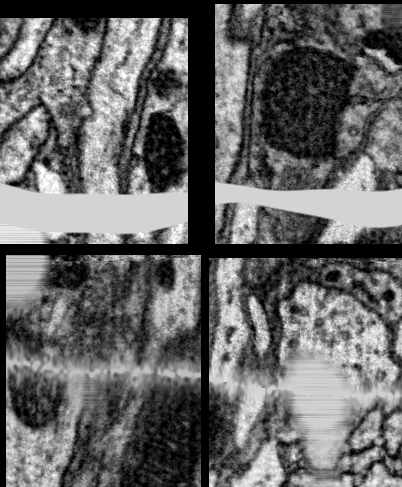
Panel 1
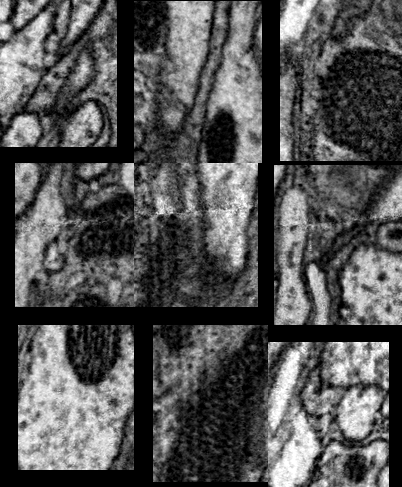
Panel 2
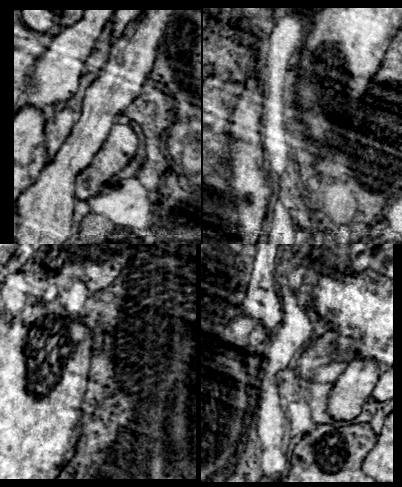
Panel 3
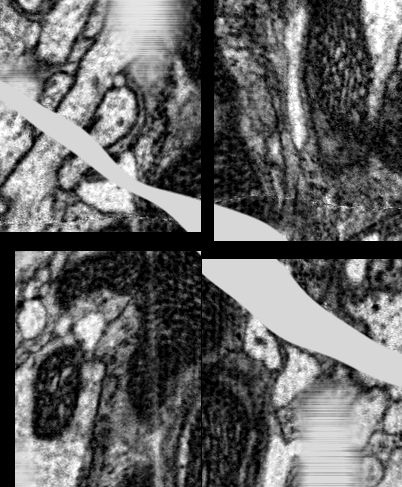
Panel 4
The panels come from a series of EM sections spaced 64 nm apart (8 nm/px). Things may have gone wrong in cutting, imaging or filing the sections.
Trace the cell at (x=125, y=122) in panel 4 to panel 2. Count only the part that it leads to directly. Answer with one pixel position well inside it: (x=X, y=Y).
(x=85, y=125)

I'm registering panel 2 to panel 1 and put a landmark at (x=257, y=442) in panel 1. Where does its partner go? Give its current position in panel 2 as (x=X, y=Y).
(x=283, y=419)

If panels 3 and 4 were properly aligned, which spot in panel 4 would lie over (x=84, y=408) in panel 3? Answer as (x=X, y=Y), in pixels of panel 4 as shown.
(x=94, y=439)

